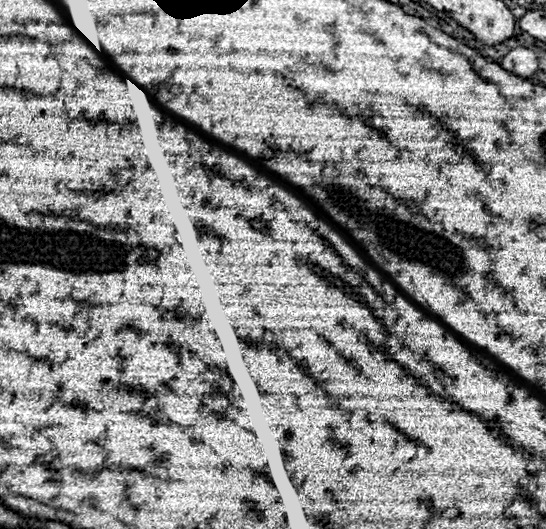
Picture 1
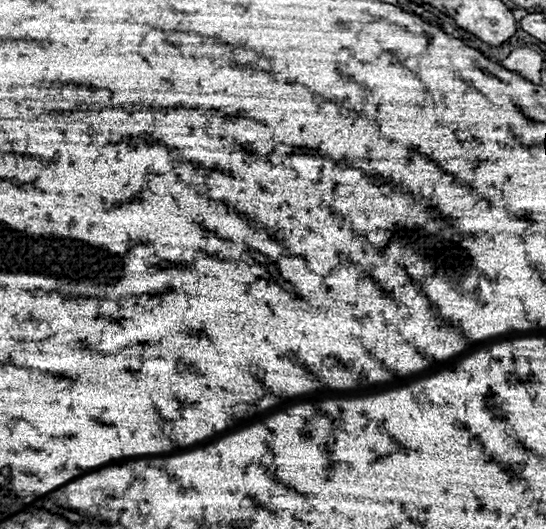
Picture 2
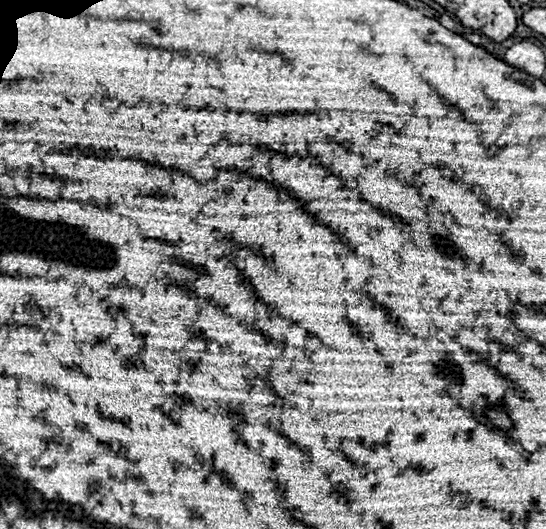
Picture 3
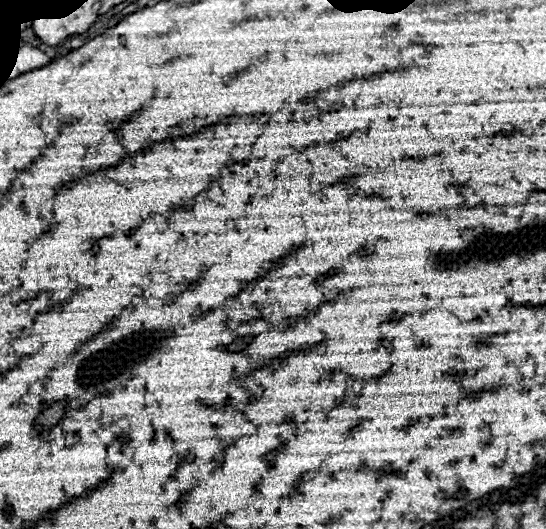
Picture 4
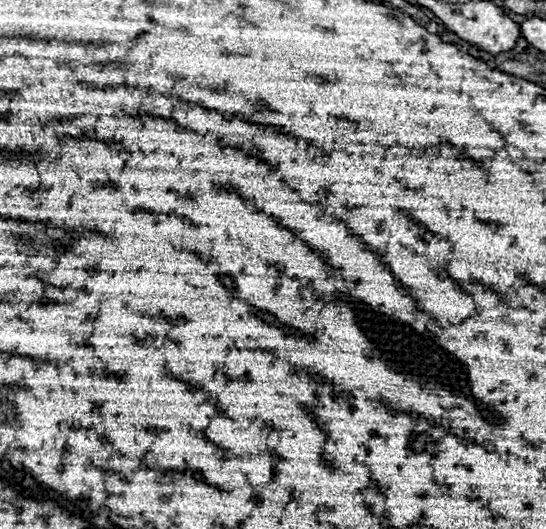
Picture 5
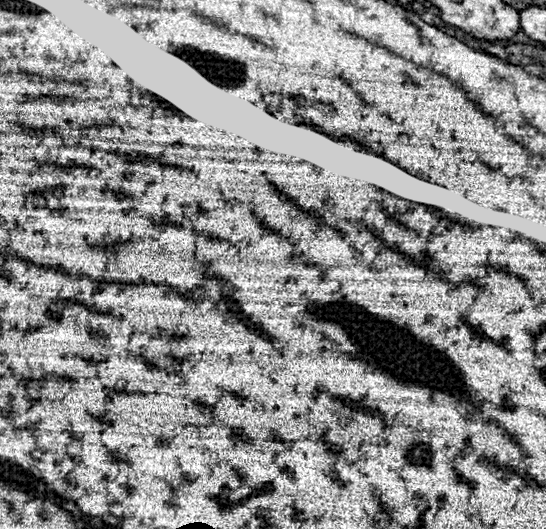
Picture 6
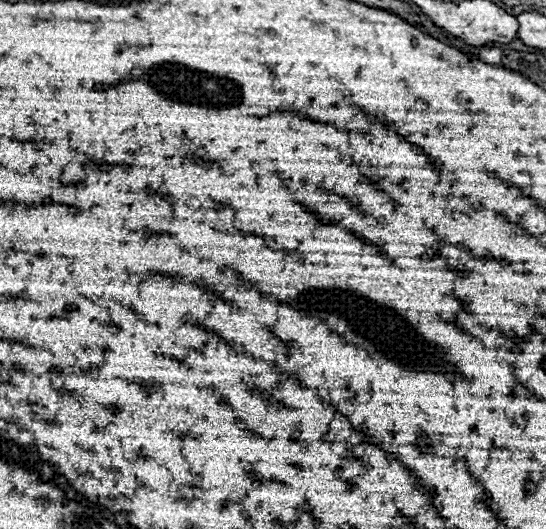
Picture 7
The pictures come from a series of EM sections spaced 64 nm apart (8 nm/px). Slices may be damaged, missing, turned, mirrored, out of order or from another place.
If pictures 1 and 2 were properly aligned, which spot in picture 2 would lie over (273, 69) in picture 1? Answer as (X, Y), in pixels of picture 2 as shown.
(273, 66)

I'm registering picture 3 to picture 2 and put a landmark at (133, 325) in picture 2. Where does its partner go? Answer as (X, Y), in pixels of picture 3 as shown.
(121, 314)

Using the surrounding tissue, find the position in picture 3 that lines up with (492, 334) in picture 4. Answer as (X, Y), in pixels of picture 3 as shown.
(45, 329)

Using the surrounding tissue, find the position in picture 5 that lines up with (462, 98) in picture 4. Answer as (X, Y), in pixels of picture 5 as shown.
(82, 95)

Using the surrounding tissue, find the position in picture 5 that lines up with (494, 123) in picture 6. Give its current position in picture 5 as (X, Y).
(495, 130)

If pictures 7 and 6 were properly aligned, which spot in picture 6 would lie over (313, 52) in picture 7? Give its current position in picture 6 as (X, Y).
(318, 41)

